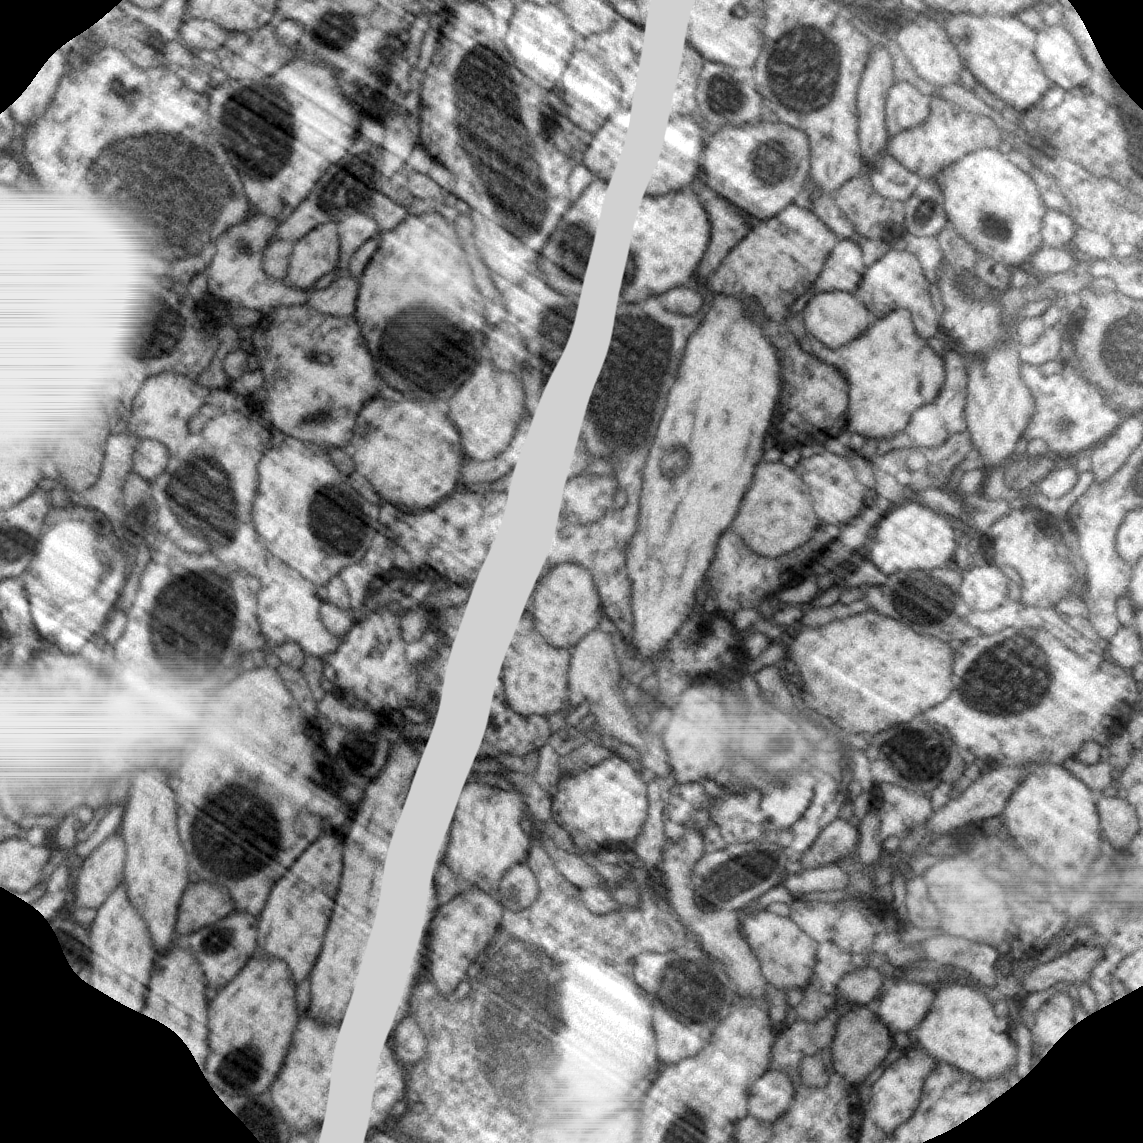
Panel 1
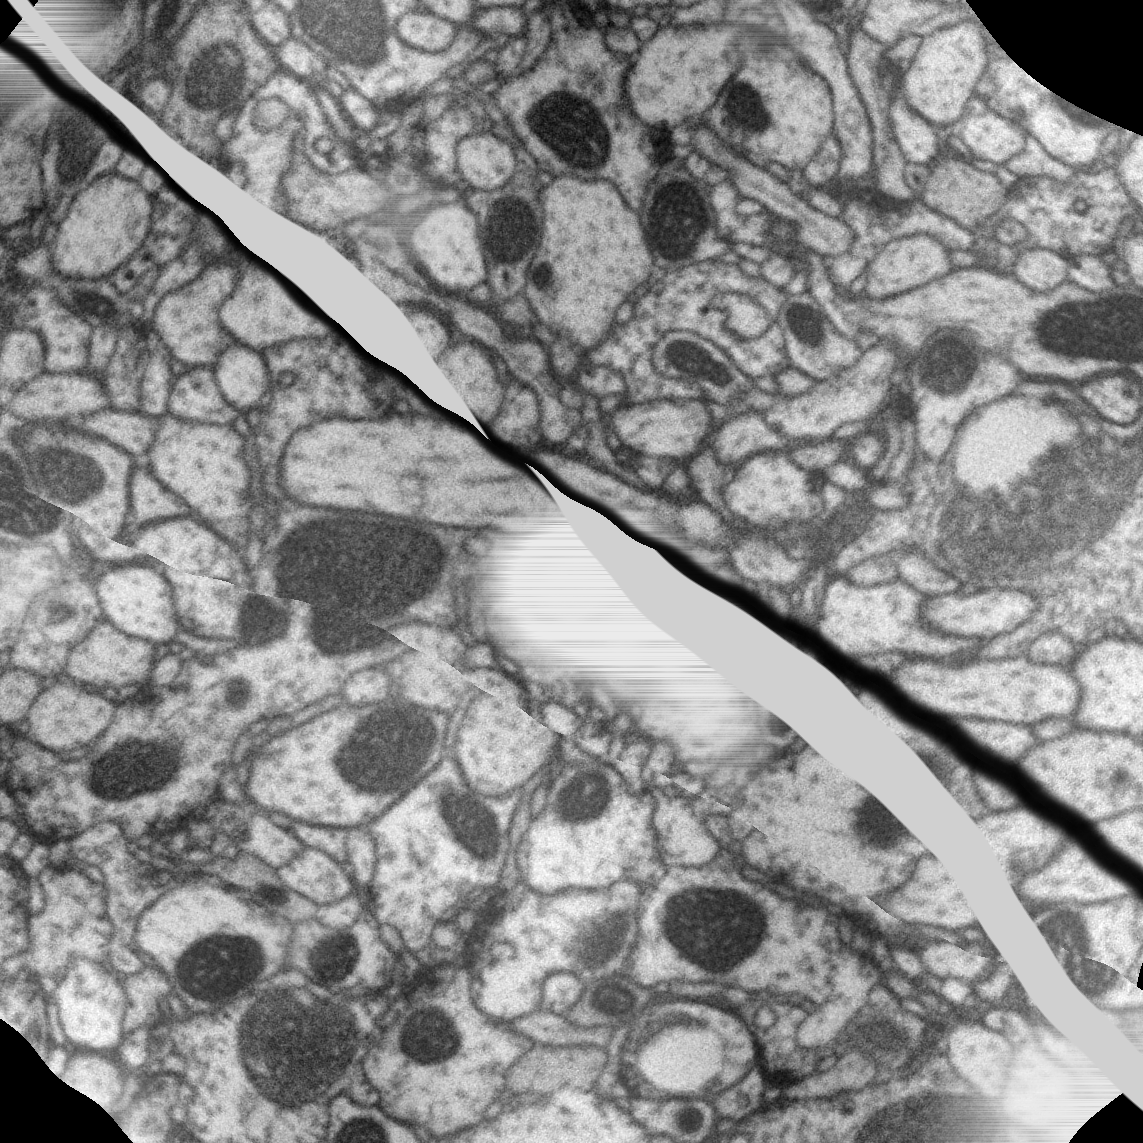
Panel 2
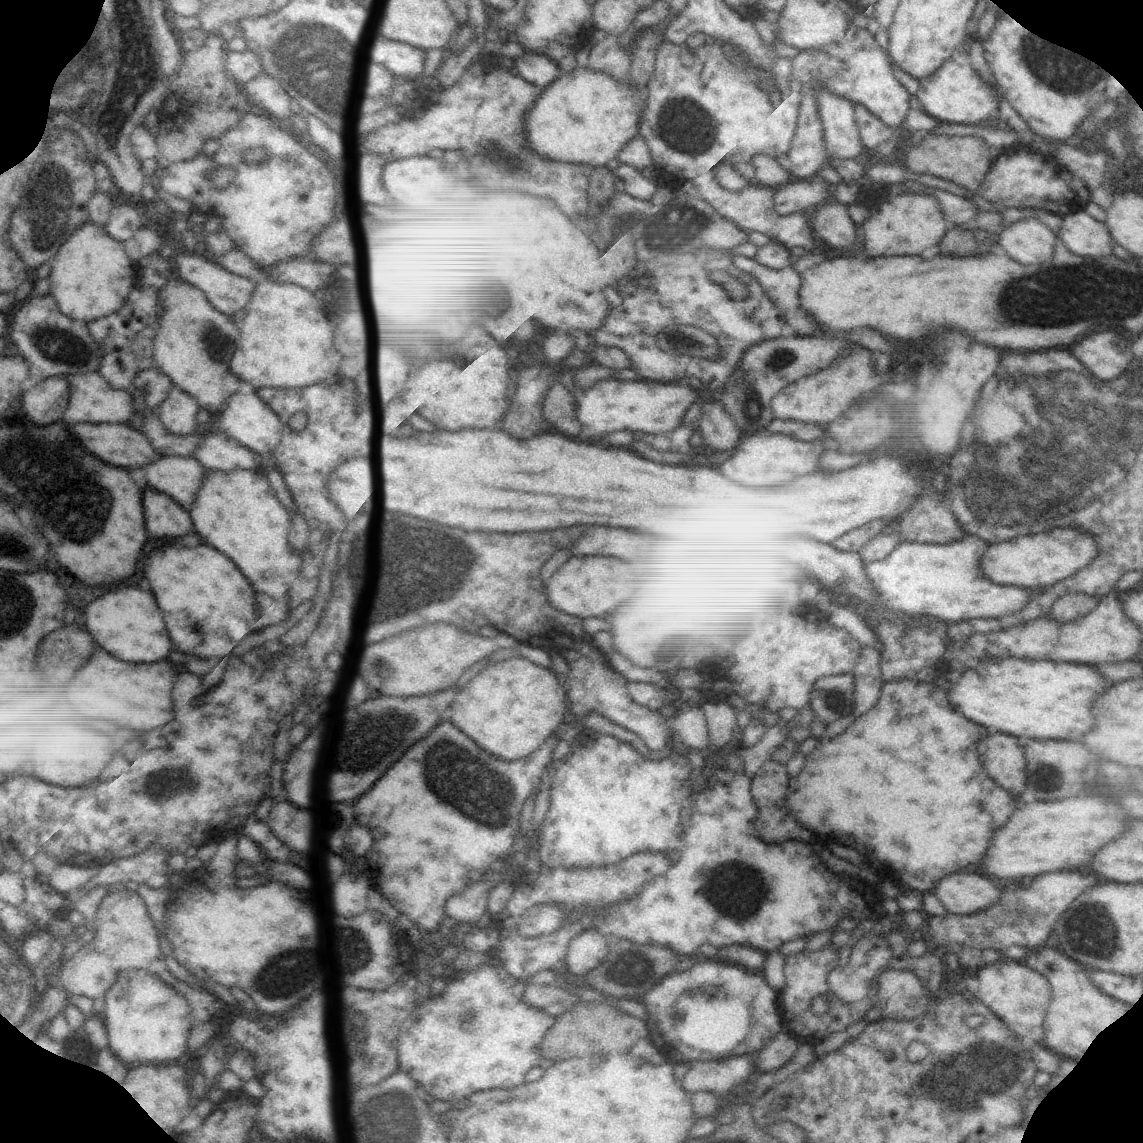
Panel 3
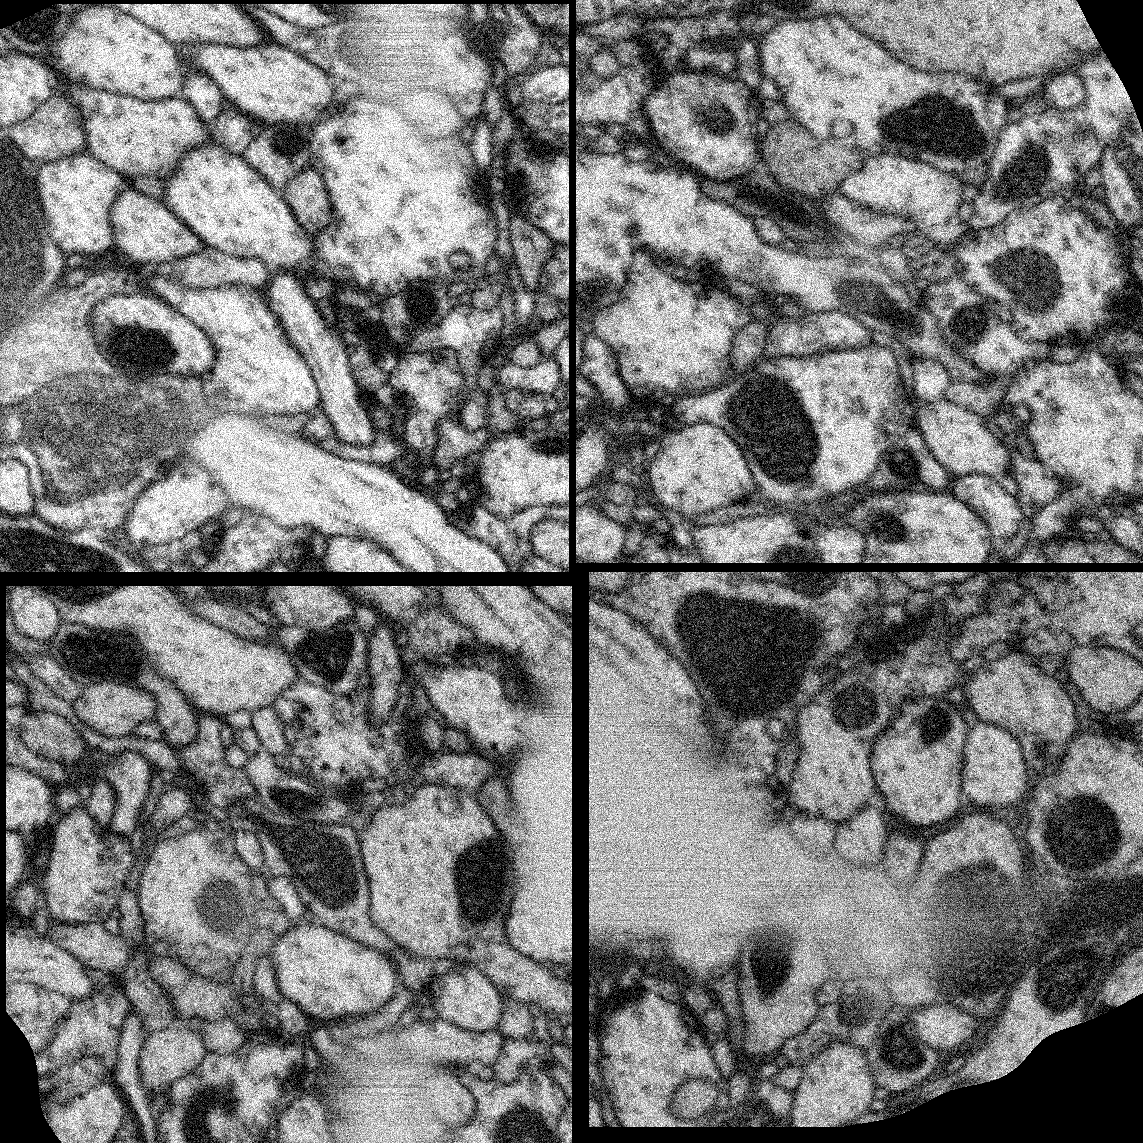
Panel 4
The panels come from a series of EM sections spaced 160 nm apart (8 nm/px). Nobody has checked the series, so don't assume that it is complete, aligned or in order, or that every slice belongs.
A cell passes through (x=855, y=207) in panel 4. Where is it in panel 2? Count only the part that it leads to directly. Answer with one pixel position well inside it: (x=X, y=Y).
(x=544, y=1027)

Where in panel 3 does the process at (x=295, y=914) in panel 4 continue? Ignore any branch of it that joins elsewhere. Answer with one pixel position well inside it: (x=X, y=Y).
(x=630, y=180)

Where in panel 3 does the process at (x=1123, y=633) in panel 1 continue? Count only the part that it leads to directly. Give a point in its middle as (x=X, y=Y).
(x=404, y=61)

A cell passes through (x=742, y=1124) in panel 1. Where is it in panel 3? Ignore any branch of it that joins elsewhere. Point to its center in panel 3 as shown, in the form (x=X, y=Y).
(x=1083, y=234)

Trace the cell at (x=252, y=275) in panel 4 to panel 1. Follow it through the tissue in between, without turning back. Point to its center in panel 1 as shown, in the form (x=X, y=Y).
(x=408, y=1044)

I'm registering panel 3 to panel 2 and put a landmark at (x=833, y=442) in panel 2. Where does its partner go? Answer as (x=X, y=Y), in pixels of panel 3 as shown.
(x=839, y=417)

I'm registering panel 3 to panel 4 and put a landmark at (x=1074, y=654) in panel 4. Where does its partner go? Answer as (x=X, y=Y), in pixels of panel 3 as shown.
(x=109, y=754)

